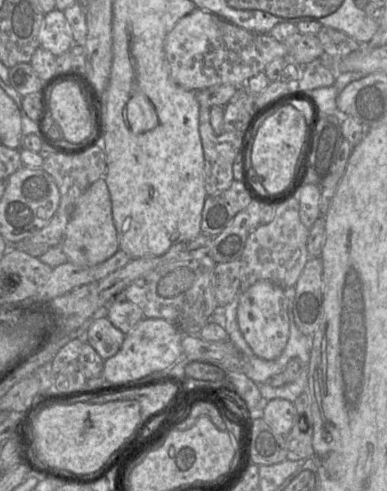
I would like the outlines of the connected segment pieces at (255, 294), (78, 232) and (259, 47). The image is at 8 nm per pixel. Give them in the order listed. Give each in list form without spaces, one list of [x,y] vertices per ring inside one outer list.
[[[266,280],[254,283],[240,297],[237,321],[245,341],[257,357],[268,361],[278,358],[286,347],[290,335],[284,289]]]
[[[105,178],[92,183],[78,198],[60,246],[68,262],[80,266],[100,264],[120,249],[112,216],[111,196]]]
[[[196,8],[181,18],[165,39],[165,54],[171,78],[189,91],[231,84],[245,87],[246,82],[278,57],[287,57],[285,44],[269,34],[252,33],[214,13]]]

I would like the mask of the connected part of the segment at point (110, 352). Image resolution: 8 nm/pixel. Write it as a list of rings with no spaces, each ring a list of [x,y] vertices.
[[[108,317],[90,320],[84,328],[84,340],[103,360],[114,356],[121,348],[125,335],[115,327]]]

